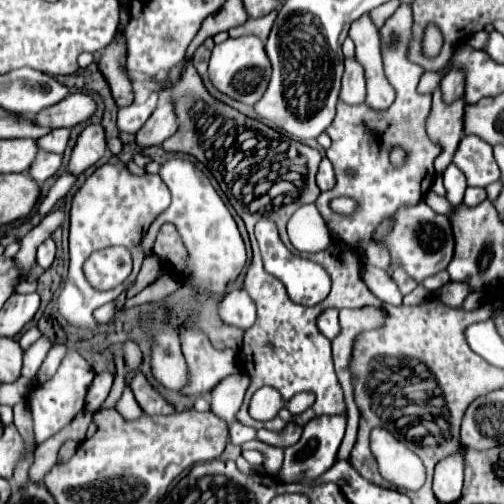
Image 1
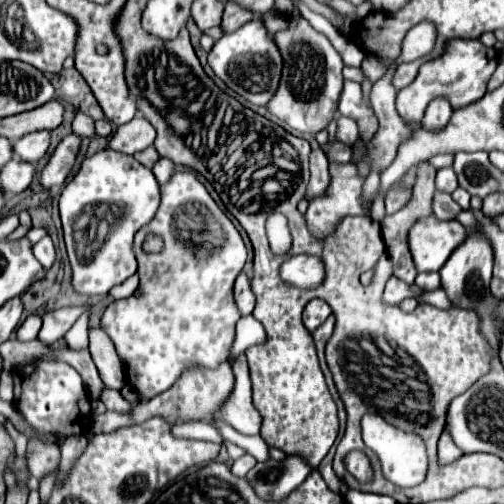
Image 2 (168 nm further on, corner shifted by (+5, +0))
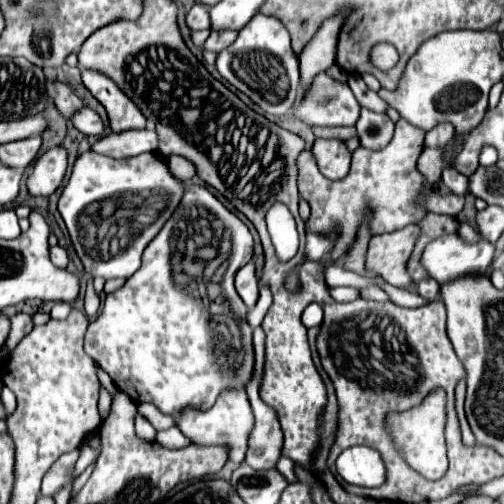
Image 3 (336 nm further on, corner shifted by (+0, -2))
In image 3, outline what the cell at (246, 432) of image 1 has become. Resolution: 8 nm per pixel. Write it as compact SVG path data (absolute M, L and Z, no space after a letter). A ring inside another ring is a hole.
M178 427L160 431L160 433L156 435L156 441L160 441L160 443L162 443L164 447L168 447L168 449L182 449L182 447L188 447L188 445L190 445L188 437L186 437Z

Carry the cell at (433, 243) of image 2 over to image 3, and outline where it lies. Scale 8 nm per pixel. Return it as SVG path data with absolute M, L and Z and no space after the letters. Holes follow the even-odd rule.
M444 235L426 247L422 265L428 269L432 279L444 285L452 279L468 275L488 277L492 271L494 253L494 245L484 239L468 245L458 235Z

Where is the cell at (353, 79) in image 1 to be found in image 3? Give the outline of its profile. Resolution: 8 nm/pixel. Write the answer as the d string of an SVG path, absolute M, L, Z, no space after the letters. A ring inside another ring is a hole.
M362 109L356 129L358 129L358 139L360 139L362 147L382 149L392 139L394 123L384 113L374 113L374 111Z

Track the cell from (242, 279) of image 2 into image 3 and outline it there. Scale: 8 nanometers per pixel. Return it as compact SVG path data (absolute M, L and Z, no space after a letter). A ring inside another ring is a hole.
M250 261L246 267L242 267L242 269L236 273L234 285L236 285L238 295L240 295L242 301L246 303L246 307L254 307L256 301L258 301L260 285L253 261Z

